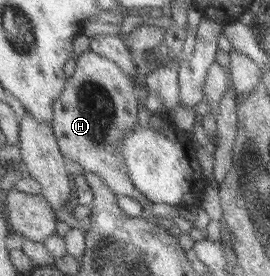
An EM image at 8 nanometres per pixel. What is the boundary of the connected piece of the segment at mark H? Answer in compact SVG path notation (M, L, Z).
M91 51L82 52L73 74L66 78L61 94L52 104L51 129L63 158L98 176L115 196L133 198L144 206L148 200L133 186L122 160L114 153L123 135L137 124L137 83L110 60Z

